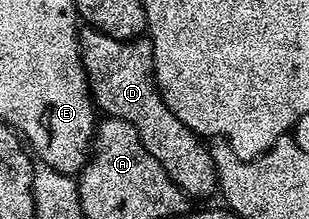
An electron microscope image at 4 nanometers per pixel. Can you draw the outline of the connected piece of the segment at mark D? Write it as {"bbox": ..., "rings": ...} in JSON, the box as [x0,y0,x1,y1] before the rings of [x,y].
{"bbox":[77,25,218,200],"rings":[[[88,25],[77,32],[81,64],[89,78],[89,93],[98,112],[111,119],[127,121],[139,133],[147,153],[167,169],[167,177],[179,185],[190,200],[209,199],[218,194],[217,170],[209,147],[163,101],[153,76],[153,42],[147,37],[116,39]]]}

